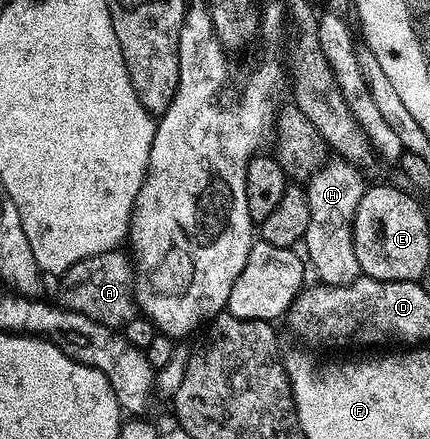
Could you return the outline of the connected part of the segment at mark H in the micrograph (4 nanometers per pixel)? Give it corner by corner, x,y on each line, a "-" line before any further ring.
333,161
305,184
311,224
302,246
307,247
306,258
309,263
311,258
311,263
315,266
315,275
319,278
316,280
329,287
347,287
361,275
355,252
355,238
351,232
355,211
365,190
365,182
359,175
362,175
360,168
342,161

